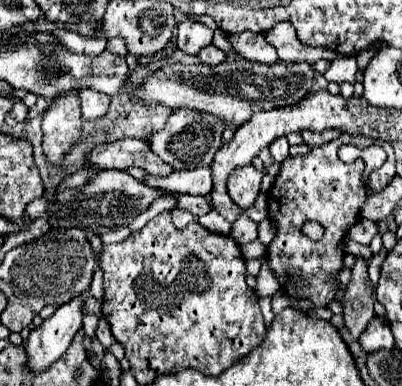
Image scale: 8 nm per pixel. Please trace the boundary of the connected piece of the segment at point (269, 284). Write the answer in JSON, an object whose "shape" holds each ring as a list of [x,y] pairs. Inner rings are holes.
{"shape":[[[267,251],[263,253],[263,263],[261,263],[261,273],[257,277],[257,295],[259,297],[267,297],[267,295],[275,295],[279,291],[279,281],[275,277],[275,273],[271,271],[271,267],[267,267]]]}

